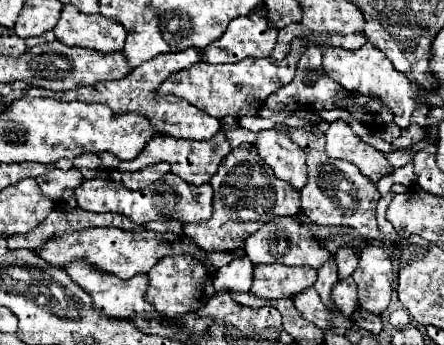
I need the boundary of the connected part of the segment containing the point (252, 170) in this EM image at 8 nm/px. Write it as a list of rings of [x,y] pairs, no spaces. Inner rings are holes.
[[[240,145],[232,149],[220,163],[210,183],[214,187],[214,203],[218,203],[212,217],[202,223],[182,225],[184,235],[190,235],[196,245],[208,253],[236,251],[244,247],[246,237],[252,235],[264,221],[270,221],[274,217],[294,217],[300,209],[300,193],[290,187],[290,183],[274,177],[270,167],[262,163],[254,145]],[[256,217],[264,221],[258,221]]]

